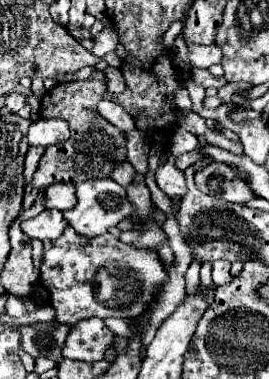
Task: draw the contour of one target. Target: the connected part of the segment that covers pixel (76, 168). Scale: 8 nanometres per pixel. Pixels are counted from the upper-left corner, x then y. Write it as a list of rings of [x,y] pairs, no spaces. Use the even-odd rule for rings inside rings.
[[[96,71],[90,79],[84,81],[72,81],[72,83],[58,83],[54,89],[50,89],[42,101],[40,101],[40,115],[42,117],[60,117],[68,121],[70,125],[70,145],[76,143],[76,149],[58,149],[50,157],[42,157],[42,163],[30,181],[26,185],[24,195],[24,209],[28,209],[40,189],[50,187],[52,183],[84,183],[90,179],[110,179],[110,173],[116,165],[126,161],[126,135],[114,127],[110,121],[106,121],[102,115],[98,115],[98,103],[104,99],[108,91],[106,75],[104,71]]]

